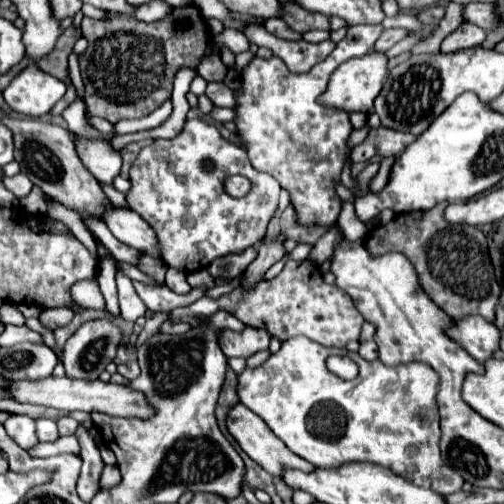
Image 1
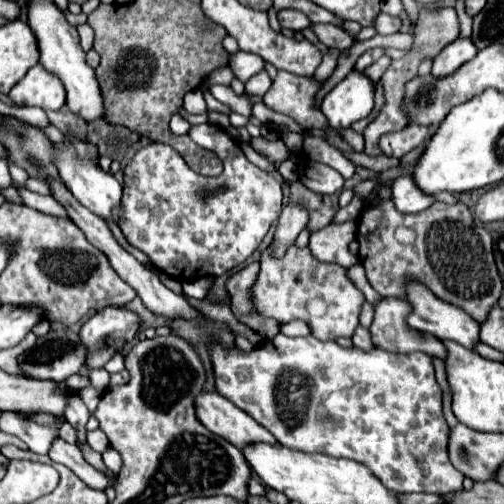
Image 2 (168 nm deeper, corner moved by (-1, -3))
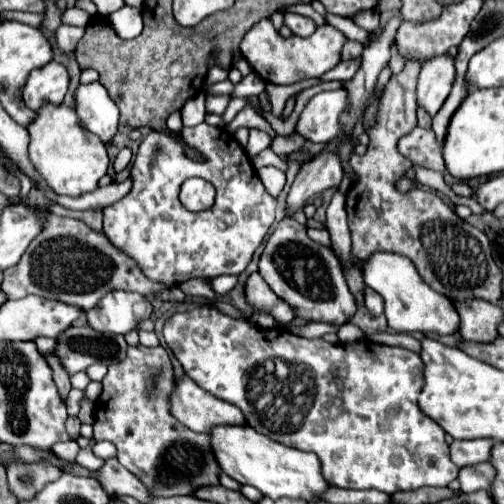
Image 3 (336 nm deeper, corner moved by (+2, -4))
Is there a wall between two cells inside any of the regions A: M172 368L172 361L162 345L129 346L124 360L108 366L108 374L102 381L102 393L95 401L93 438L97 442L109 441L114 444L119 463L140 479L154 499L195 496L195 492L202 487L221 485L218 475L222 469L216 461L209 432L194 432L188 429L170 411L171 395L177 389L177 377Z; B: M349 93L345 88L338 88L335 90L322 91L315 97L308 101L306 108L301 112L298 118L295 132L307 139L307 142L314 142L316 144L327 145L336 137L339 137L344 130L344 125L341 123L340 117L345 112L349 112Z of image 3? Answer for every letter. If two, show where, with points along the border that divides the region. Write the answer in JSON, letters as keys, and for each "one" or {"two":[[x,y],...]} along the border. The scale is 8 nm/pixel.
{"A":"one","B":"one"}

